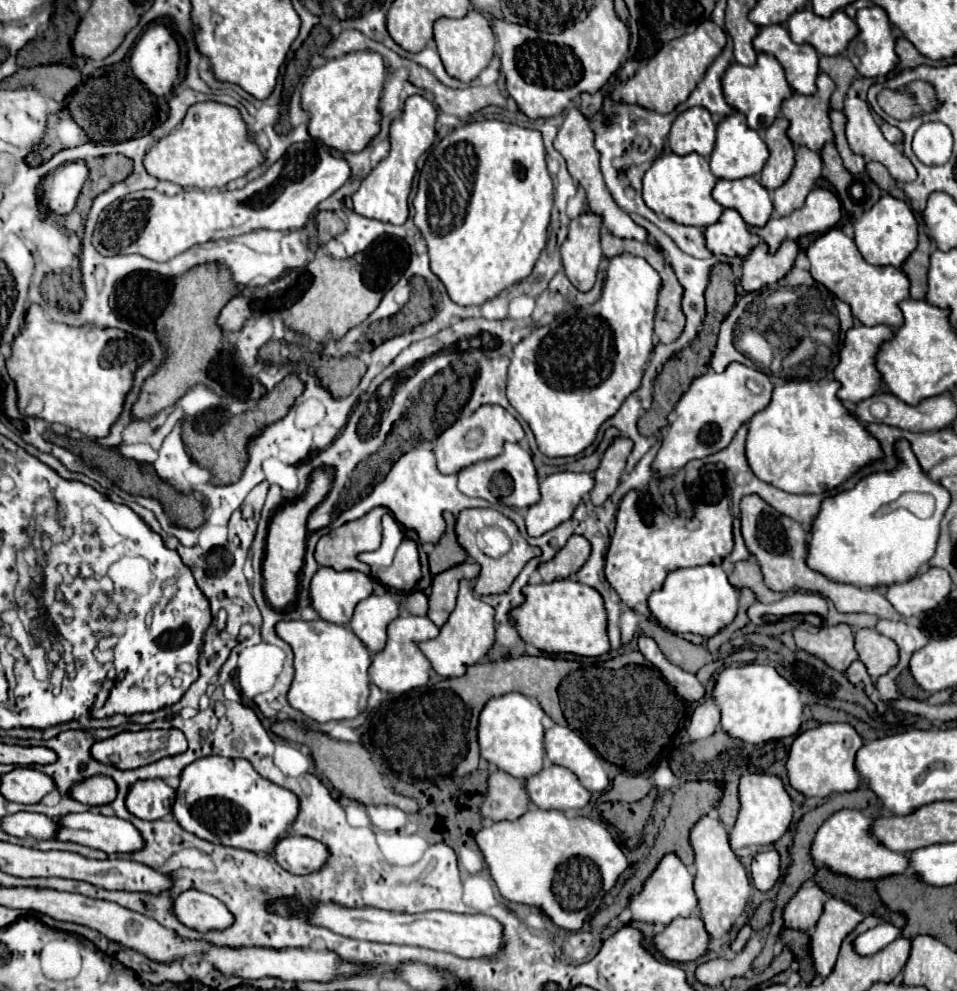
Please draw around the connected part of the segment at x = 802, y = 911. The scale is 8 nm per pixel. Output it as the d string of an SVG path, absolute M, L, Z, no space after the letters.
M808 881L784 907L784 927L808 931L816 925L818 917L822 915L822 909L824 909L824 891L816 883Z

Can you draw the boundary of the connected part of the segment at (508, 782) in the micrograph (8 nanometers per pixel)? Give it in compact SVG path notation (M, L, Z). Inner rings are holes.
M492 771L480 813L492 821L514 821L524 815L524 811L528 811L528 803L530 799L520 779L504 775L504 771Z

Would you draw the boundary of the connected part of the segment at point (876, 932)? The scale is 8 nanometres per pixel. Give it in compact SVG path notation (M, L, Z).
M878 923L876 927L864 931L862 935L858 935L854 939L854 951L858 955L870 957L874 953L878 953L880 949L884 949L886 945L890 945L894 939L900 937L900 929L894 927L892 923Z

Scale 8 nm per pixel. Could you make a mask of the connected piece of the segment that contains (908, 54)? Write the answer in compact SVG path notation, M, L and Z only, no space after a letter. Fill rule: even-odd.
M898 37L896 39L896 55L898 55L898 69L904 67L918 67L920 63L928 63L928 65L936 65L932 59L924 57L908 39Z

